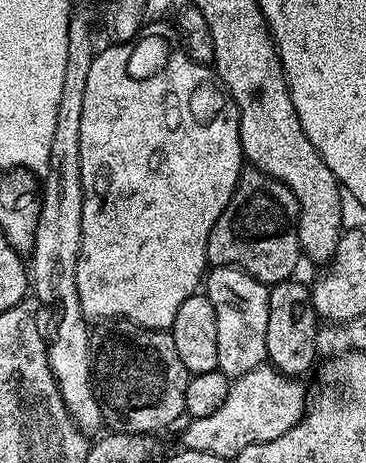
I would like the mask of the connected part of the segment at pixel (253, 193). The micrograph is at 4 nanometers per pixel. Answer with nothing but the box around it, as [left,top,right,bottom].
[208,168,302,284]

